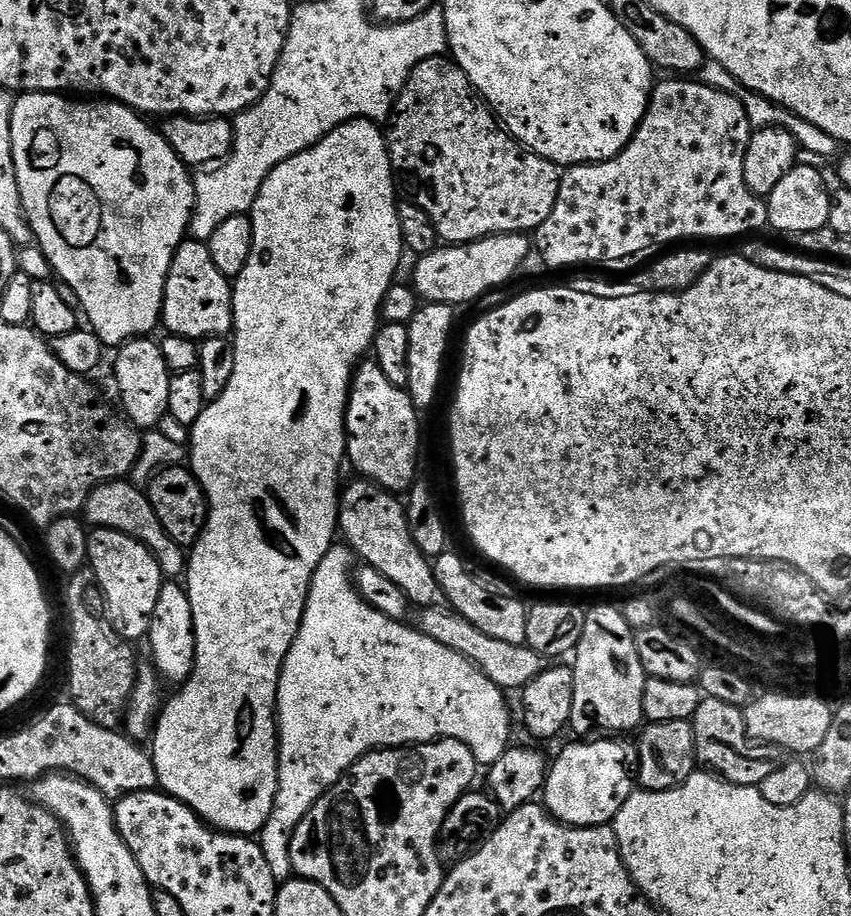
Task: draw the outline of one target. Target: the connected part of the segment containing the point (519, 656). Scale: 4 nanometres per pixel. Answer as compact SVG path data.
M447 607L421 608L415 616L414 627L426 634L426 638L434 638L434 642L442 642L442 646L462 654L462 658L466 658L478 670L482 670L482 674L486 674L486 678L490 678L490 682L494 682L499 688L522 690L531 680L538 678L538 674L542 674L546 666L545 657L540 656L527 644L502 642L498 638L490 638L490 634L482 634L482 630L478 630L470 622L466 622L466 618Z

